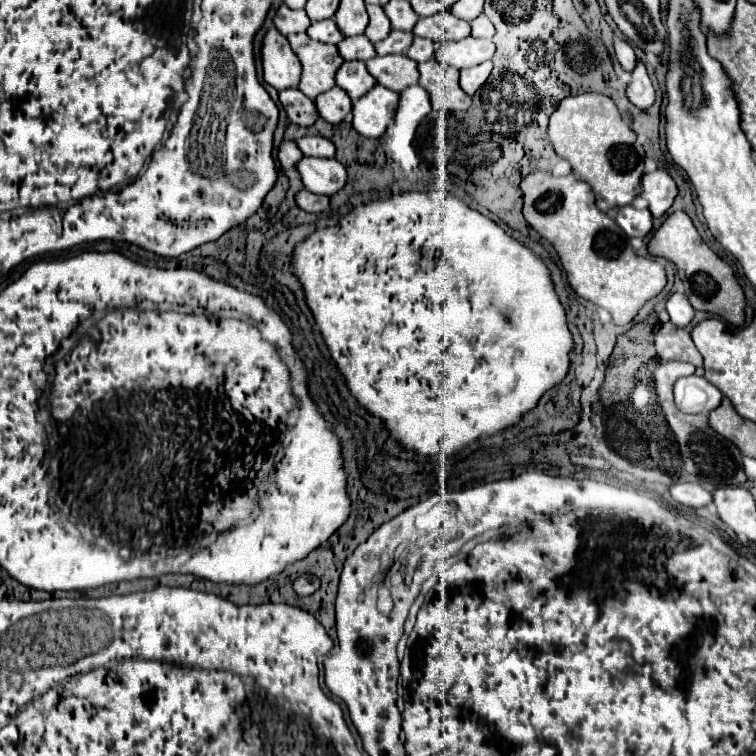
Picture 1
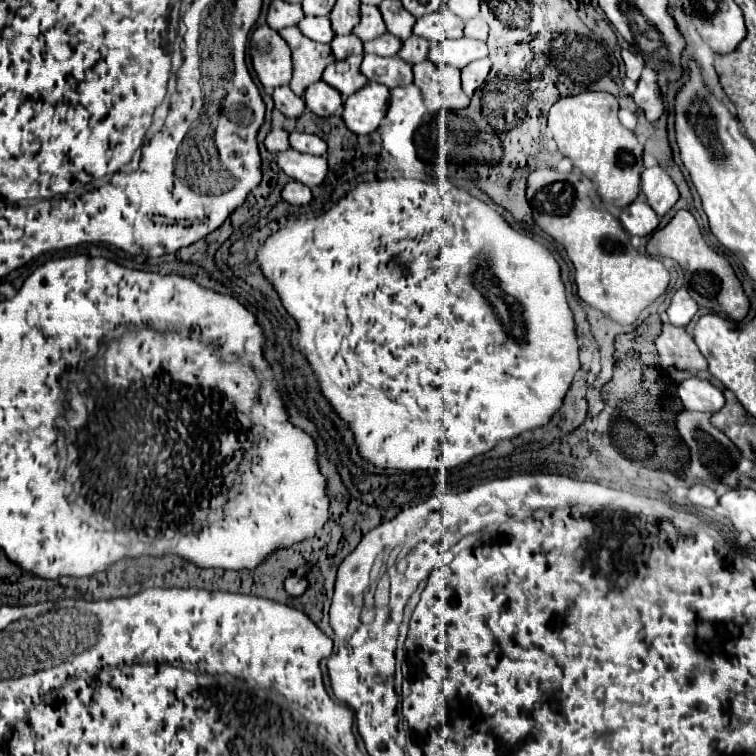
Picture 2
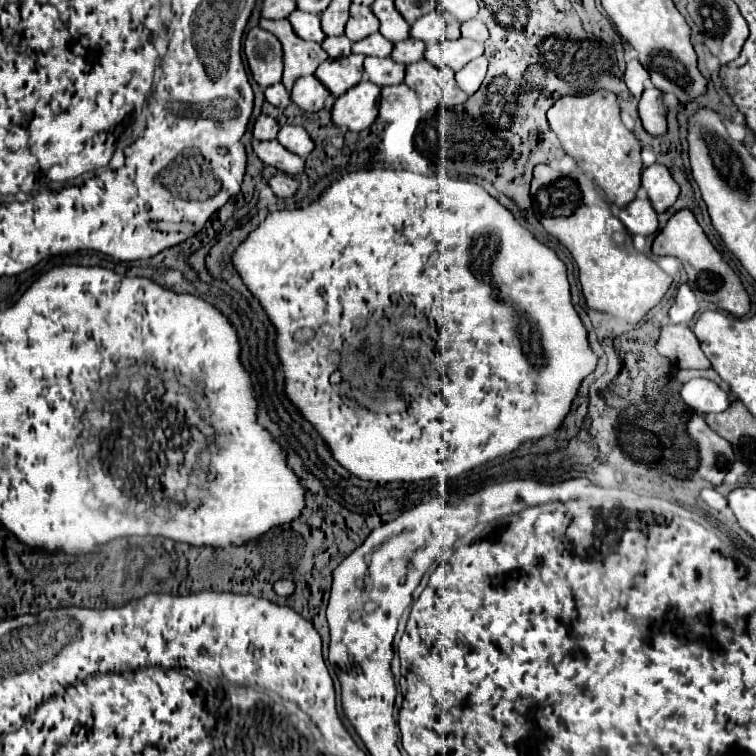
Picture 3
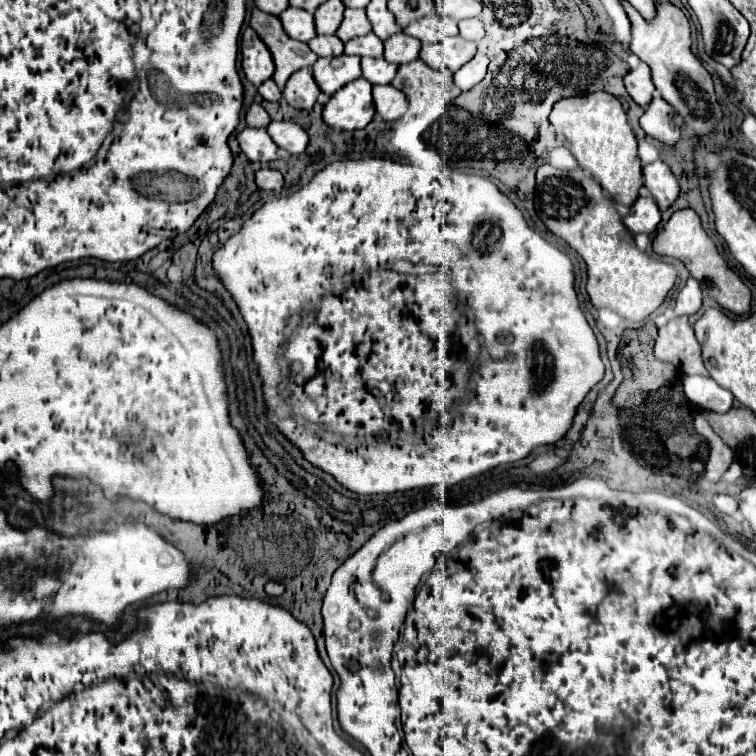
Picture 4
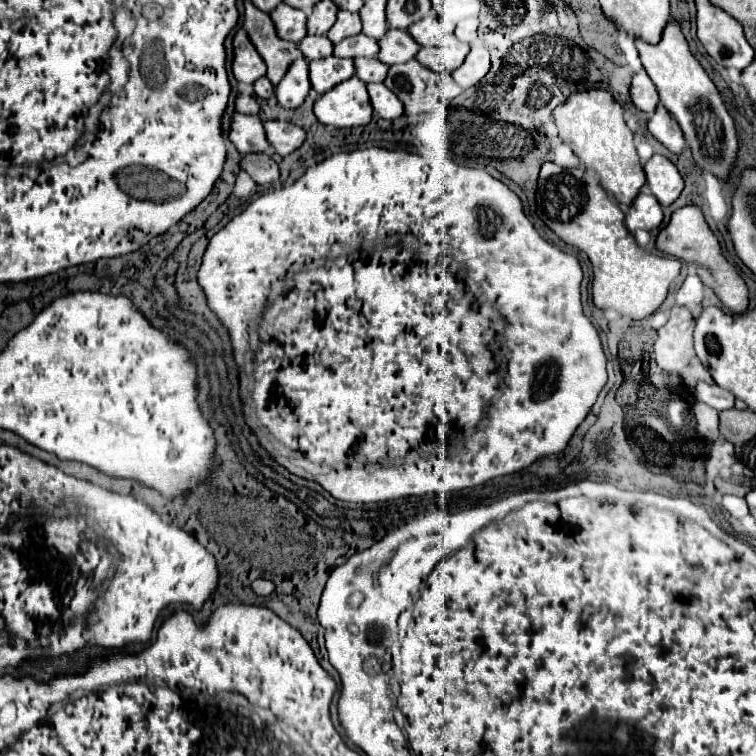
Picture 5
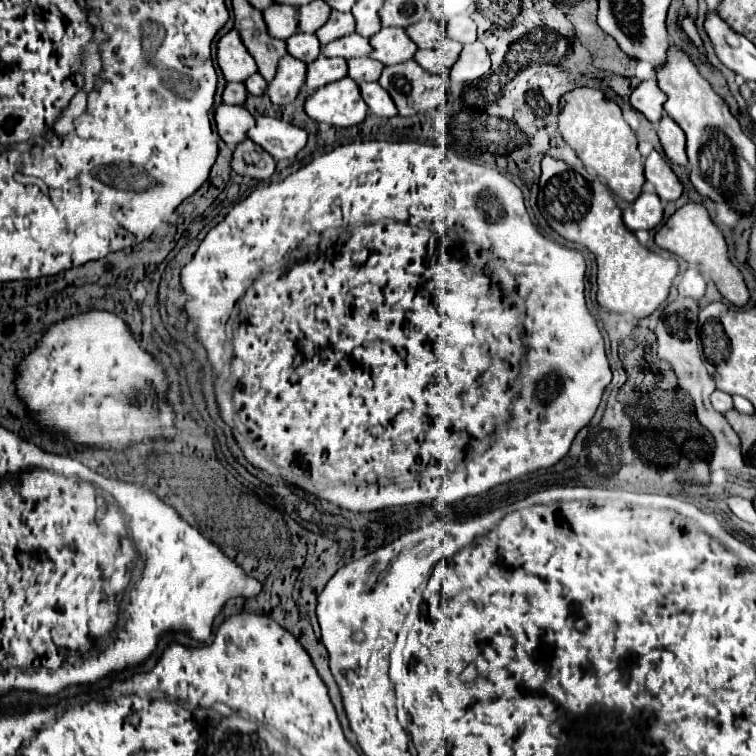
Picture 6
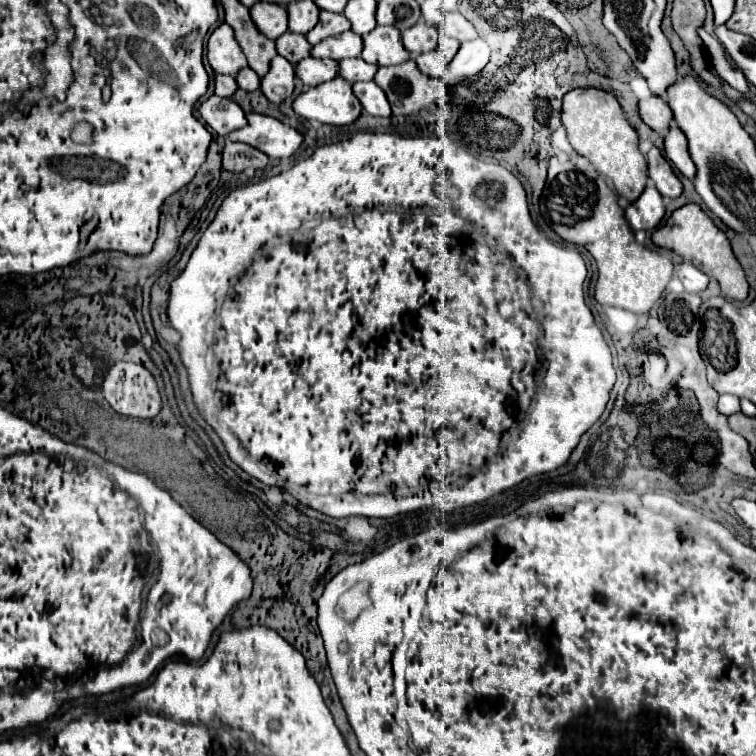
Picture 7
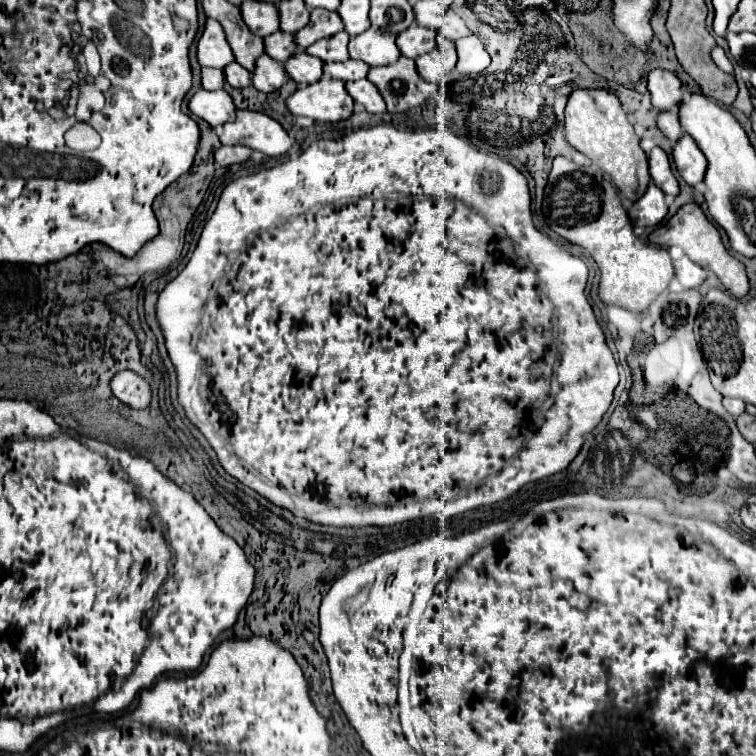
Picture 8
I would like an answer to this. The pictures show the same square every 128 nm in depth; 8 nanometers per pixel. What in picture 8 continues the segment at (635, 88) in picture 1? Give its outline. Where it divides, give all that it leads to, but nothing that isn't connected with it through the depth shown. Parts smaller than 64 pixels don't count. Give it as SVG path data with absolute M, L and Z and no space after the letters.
M684 134L678 144L674 146L674 164L678 174L690 184L696 186L704 180L706 174L706 156L700 152L700 148L696 146L696 142L692 140L692 136Z

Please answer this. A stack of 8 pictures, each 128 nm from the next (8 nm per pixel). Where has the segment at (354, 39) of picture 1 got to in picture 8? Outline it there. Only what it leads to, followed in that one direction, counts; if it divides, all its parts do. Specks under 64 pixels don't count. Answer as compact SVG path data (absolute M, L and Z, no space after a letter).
M274 32L272 36L264 38L264 52L268 56L272 56L276 62L284 62L288 56L292 56L298 50L298 46L294 44L294 34L288 32Z

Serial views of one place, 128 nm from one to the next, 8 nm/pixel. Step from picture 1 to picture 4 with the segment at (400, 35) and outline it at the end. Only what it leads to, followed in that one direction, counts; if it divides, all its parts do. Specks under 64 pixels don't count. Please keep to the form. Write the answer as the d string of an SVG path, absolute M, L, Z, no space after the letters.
M366 34L360 38L352 38L344 44L344 54L356 54L356 56L372 56L380 58L382 56L382 40L376 34Z

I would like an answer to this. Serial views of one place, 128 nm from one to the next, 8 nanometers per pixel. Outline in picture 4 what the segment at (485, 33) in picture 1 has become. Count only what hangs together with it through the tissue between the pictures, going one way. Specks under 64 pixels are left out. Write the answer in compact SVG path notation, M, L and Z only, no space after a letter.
M480 18L460 20L460 22L458 22L458 30L460 30L460 36L462 36L464 40L472 40L472 42L482 40L482 36L484 36L484 26L482 26Z

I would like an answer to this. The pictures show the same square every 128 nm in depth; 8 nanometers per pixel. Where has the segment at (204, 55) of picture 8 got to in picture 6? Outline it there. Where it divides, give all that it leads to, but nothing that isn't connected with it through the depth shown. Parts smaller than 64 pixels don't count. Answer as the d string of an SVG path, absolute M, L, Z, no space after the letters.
M236 30L226 32L218 40L216 58L218 58L218 66L224 74L224 78L228 82L244 82L250 74L254 74L258 70L256 62L252 60L248 50L244 48Z

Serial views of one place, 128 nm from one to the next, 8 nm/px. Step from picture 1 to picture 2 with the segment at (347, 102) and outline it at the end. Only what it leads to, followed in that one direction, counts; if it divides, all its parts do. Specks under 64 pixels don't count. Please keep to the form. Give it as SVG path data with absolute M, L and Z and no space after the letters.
M314 82L312 86L306 88L304 92L304 102L306 106L316 114L316 116L330 116L330 114L340 114L342 110L342 96L328 86L326 82Z

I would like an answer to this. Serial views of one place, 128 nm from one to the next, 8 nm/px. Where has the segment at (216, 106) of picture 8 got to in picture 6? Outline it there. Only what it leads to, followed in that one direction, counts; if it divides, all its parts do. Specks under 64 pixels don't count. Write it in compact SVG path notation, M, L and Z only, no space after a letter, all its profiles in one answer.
M220 104L214 110L214 120L216 120L218 136L228 146L234 146L240 140L246 140L246 132L254 126L254 118L252 118L252 114L244 106Z

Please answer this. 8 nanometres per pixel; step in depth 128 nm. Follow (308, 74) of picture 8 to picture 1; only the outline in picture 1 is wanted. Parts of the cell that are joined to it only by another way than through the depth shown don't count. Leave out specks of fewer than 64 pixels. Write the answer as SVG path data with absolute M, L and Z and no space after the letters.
M362 60L344 62L338 68L334 80L336 80L336 86L340 86L352 98L352 102L356 102L362 94L366 94L376 84L376 80L368 74L366 64Z

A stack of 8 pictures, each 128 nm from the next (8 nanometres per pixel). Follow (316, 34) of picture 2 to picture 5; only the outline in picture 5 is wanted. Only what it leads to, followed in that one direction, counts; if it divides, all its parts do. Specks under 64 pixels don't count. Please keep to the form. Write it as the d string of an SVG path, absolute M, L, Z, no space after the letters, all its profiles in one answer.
M280 4L270 12L270 18L274 22L276 34L282 40L298 42L306 34L306 14L302 10L296 10L288 4Z

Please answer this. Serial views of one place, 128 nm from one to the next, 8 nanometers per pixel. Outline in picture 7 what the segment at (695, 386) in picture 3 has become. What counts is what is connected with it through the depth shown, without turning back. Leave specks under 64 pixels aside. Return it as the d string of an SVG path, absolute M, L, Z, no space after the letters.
M722 394L720 400L718 400L718 410L720 410L724 416L730 416L730 414L740 412L740 400L738 400L738 396Z

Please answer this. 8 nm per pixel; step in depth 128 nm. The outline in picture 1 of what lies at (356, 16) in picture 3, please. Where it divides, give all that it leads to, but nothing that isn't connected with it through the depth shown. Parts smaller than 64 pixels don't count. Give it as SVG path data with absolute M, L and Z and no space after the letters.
M368 6L366 10L368 10L368 16L370 16L370 22L368 22L364 34L368 36L370 42L384 40L392 28L390 28L390 20L384 16L382 6Z

